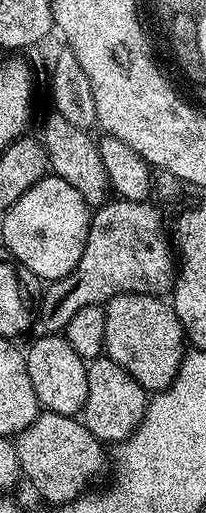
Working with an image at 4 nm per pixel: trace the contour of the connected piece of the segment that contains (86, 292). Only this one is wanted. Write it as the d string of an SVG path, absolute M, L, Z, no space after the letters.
M126 199L106 201L92 212L87 233L87 245L79 265L62 279L52 280L44 288L39 308L39 327L45 333L64 332L67 321L92 303L106 304L117 295L156 295L164 296L172 292L175 286L175 247L171 235L165 232L165 223L161 215L152 207L152 202L136 203Z

